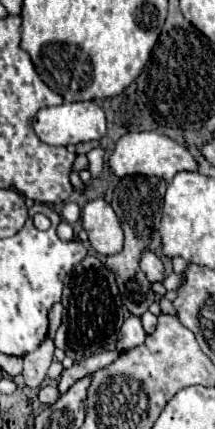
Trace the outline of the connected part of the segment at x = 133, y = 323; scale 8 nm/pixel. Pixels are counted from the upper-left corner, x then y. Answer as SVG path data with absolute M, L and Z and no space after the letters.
M127 317L123 327L121 327L121 333L119 333L119 339L117 339L117 351L123 353L127 349L133 349L137 345L141 345L145 341L145 331L141 327L141 319L139 317Z

